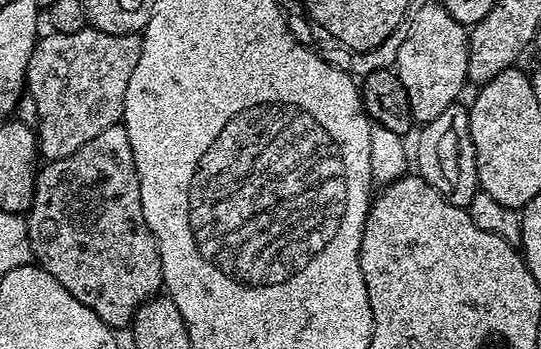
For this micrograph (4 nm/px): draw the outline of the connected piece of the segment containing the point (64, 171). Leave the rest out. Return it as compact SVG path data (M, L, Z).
M124 125L103 129L103 133L99 133L99 137L91 137L91 141L87 141L87 145L79 145L79 149L75 149L75 153L71 153L71 157L48 160L37 172L33 204L29 206L27 222L36 266L51 273L51 277L55 277L55 281L59 281L59 285L63 285L63 289L67 289L67 293L71 293L71 297L75 297L75 301L83 301L83 305L87 305L87 309L91 309L91 313L95 313L95 317L99 317L107 326L114 329L128 328L132 324L133 315L139 310L141 304L152 299L162 290L159 249L155 237L147 225L147 217L143 217L143 201L139 193L139 173L135 169L135 153L131 153L131 137L127 137L127 129Z

